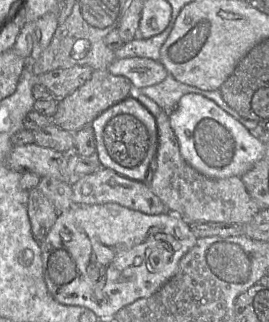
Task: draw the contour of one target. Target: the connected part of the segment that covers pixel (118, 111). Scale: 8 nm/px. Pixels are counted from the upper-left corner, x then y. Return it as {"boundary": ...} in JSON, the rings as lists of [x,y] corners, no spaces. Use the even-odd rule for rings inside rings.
{"boundary":[[[135,98],[125,99],[105,110],[98,115],[91,123],[95,139],[102,141],[110,157],[119,165],[125,168],[138,166],[145,158],[149,149],[156,154],[158,148],[156,119],[150,112]]]}

